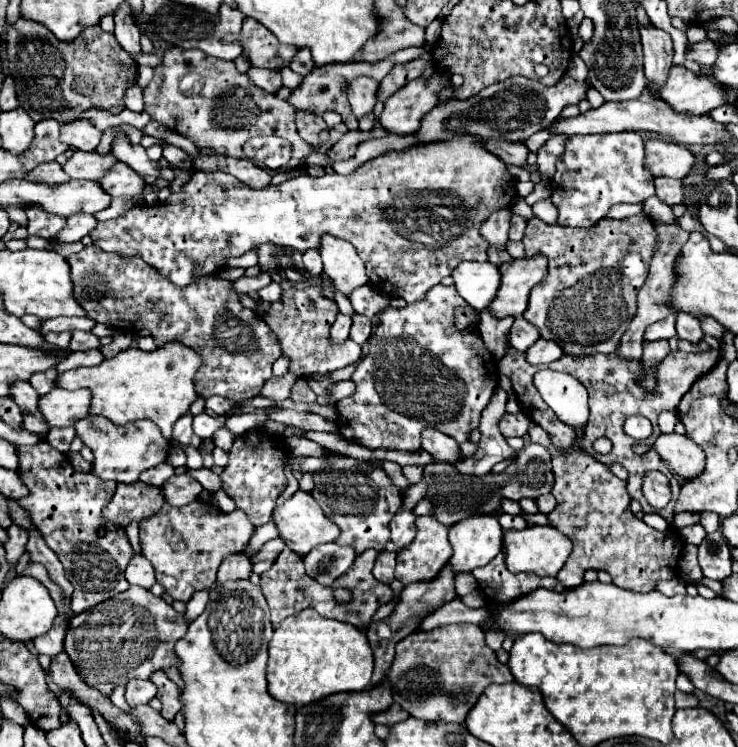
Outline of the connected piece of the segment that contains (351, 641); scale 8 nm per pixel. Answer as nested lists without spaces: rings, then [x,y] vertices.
[[[309,608],[285,618],[269,642],[267,690],[279,702],[305,706],[329,694],[365,690],[371,682],[371,672],[373,652],[365,632],[345,622],[321,618]]]

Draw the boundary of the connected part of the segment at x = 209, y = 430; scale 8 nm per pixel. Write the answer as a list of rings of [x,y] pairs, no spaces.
[[[205,412],[193,418],[193,428],[201,438],[211,438],[219,428],[225,426],[225,416],[207,416]]]

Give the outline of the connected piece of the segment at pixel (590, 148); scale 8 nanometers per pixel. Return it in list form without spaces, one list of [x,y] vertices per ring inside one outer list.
[[[619,132],[569,138],[557,160],[557,172],[551,178],[551,190],[551,200],[559,210],[557,224],[573,228],[593,228],[599,220],[605,218],[613,204],[645,202],[649,196],[655,194],[655,186],[653,176],[643,168],[643,136],[639,132]]]

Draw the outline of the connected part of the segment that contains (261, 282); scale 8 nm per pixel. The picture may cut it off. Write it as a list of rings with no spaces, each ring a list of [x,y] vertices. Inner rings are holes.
[[[261,272],[259,276],[253,276],[253,278],[241,276],[239,280],[233,282],[233,292],[235,292],[235,294],[251,294],[251,292],[261,290],[261,288],[267,286],[267,284],[271,284],[267,272]]]

